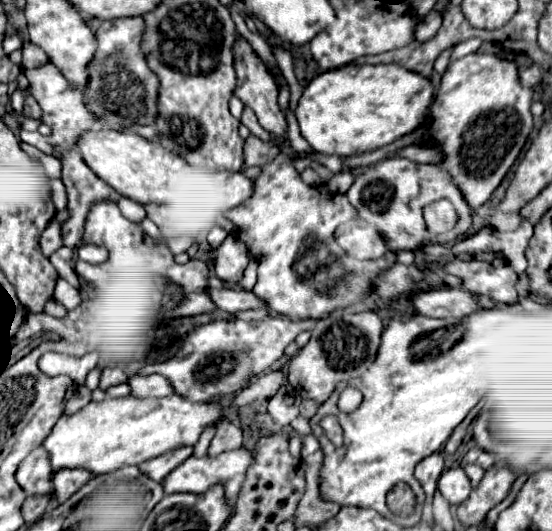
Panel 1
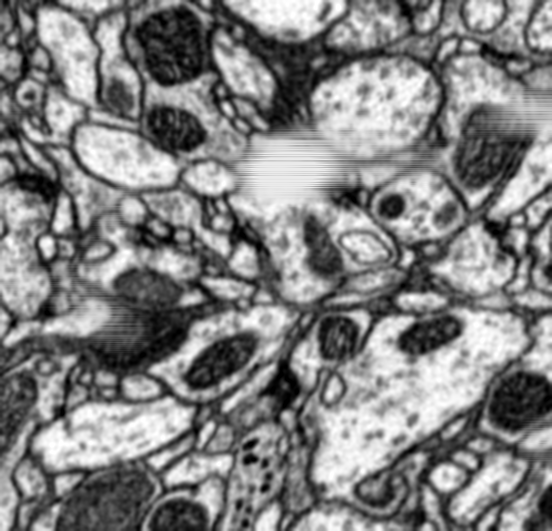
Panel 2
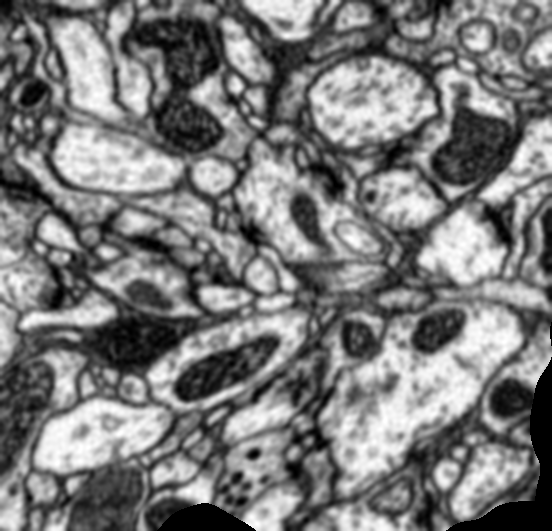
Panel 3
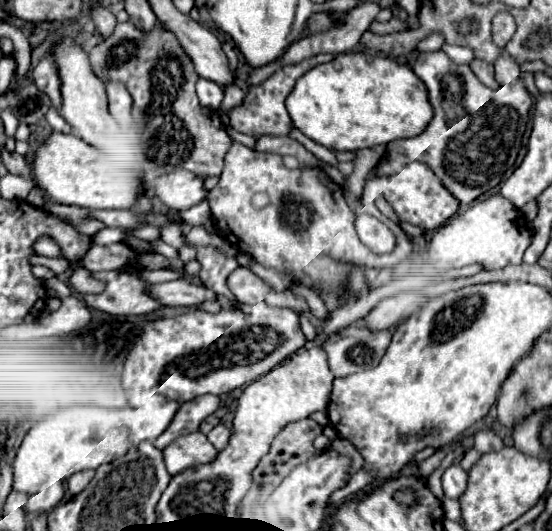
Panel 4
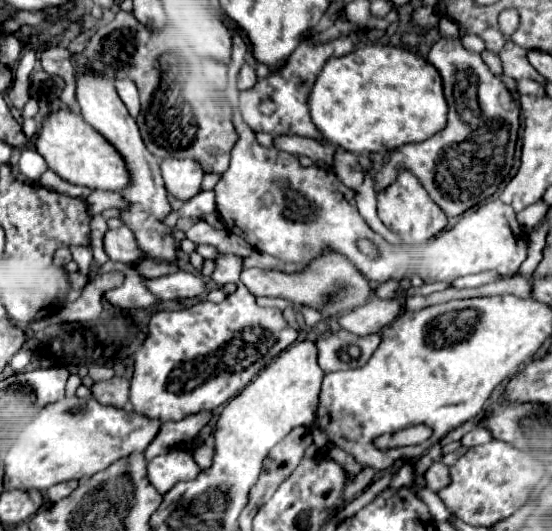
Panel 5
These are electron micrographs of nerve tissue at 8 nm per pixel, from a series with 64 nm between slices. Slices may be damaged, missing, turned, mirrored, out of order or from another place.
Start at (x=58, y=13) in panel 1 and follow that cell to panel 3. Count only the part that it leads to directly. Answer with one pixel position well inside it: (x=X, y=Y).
(x=91, y=79)

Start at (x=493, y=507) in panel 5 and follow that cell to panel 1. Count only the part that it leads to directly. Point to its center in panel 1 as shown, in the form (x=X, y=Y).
(x=495, y=486)

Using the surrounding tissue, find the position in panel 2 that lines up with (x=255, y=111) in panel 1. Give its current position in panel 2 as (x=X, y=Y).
(x=253, y=109)

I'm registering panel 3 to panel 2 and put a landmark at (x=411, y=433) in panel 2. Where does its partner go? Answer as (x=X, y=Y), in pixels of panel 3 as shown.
(x=421, y=434)

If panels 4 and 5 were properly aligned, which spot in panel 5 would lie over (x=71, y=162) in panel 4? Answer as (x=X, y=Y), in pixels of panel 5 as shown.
(x=83, y=144)

